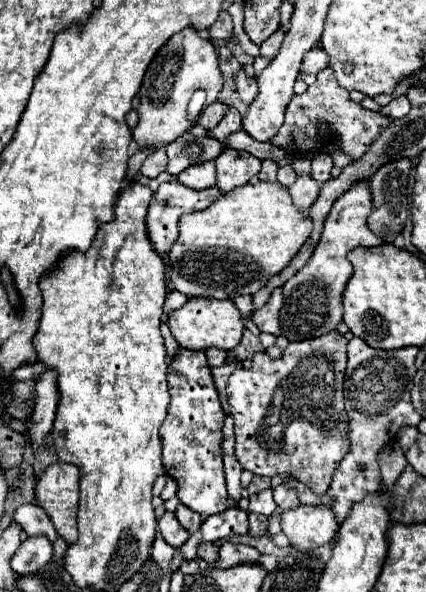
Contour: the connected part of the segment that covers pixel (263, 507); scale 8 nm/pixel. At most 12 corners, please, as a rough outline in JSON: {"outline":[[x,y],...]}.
{"outline":[[272,490],[250,496],[250,512],[270,516],[276,510]]}

